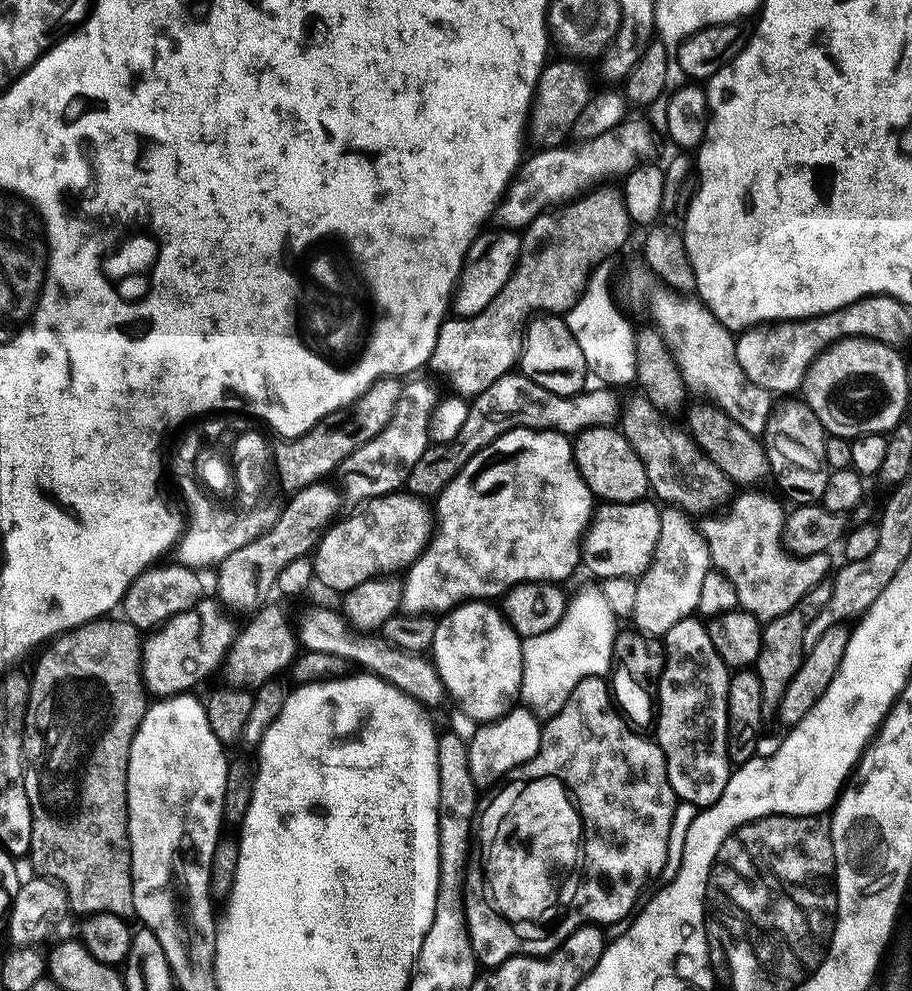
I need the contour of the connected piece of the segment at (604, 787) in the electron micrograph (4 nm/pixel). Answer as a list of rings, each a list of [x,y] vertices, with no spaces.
[[[603,676],[582,678],[582,682],[578,682],[578,686],[570,690],[570,698],[566,698],[562,710],[543,721],[538,754],[534,759],[521,764],[518,772],[521,776],[534,774],[535,777],[553,775],[554,778],[562,778],[572,797],[576,799],[576,809],[580,811],[584,826],[582,837],[584,877],[581,880],[579,877],[566,911],[547,929],[549,932],[545,936],[519,936],[512,929],[515,928],[513,921],[507,920],[496,911],[496,905],[488,895],[483,863],[469,863],[464,882],[464,913],[468,919],[472,949],[477,961],[485,969],[491,970],[512,956],[539,958],[548,955],[549,952],[555,952],[566,937],[581,924],[609,926],[608,924],[616,924],[619,920],[627,921],[633,915],[637,907],[636,899],[639,898],[640,891],[647,886],[648,879],[668,868],[670,826],[672,813],[678,801],[668,781],[666,762],[660,745],[655,739],[648,737],[647,740],[646,737],[632,732],[631,727],[633,728],[633,725],[618,711],[609,681]]]

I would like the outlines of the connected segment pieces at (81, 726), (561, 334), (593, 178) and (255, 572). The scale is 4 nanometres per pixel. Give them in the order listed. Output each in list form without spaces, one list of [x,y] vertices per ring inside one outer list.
[[[101,618],[91,620],[68,632],[55,637],[39,653],[40,661],[36,669],[30,672],[28,685],[28,705],[24,715],[24,758],[27,771],[24,773],[26,798],[30,798],[30,814],[32,815],[32,851],[30,861],[37,868],[41,877],[55,880],[64,887],[68,895],[71,911],[79,914],[93,912],[109,912],[125,918],[134,913],[134,894],[132,893],[132,859],[130,858],[130,838],[128,837],[128,763],[130,762],[130,746],[134,742],[134,734],[142,722],[150,703],[149,693],[144,687],[144,677],[140,675],[140,649],[142,632],[123,618]]]
[[[540,314],[528,321],[518,368],[523,376],[538,382],[538,386],[550,390],[550,394],[559,396],[577,396],[585,391],[589,383],[587,380],[590,380],[586,357],[578,347],[578,342],[574,342],[567,319],[560,314]]]
[[[628,118],[598,138],[572,146],[576,148],[568,147],[536,150],[529,160],[527,157],[521,163],[494,211],[494,220],[500,223],[497,225],[501,229],[523,230],[546,210],[571,202],[605,182],[612,182],[615,176],[627,176],[651,157],[648,155],[652,152],[652,132],[642,121]]]
[[[321,482],[306,486],[300,492],[291,493],[289,500],[292,501],[281,510],[280,517],[277,515],[273,519],[271,526],[264,529],[261,536],[256,536],[250,542],[246,542],[246,546],[242,546],[242,550],[234,550],[234,554],[227,556],[218,565],[217,572],[220,573],[216,576],[216,588],[220,591],[220,596],[218,595],[219,603],[225,609],[237,608],[240,612],[246,612],[245,614],[256,612],[269,599],[267,596],[273,595],[276,579],[278,574],[282,574],[282,569],[289,562],[294,562],[294,558],[308,556],[315,549],[322,533],[329,527],[330,521],[335,519],[337,515],[335,512],[340,506],[340,500],[342,501],[337,489],[333,485],[332,488],[328,485],[328,482]]]

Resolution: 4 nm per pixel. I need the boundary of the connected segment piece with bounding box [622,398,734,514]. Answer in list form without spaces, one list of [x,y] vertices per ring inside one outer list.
[[[637,398],[637,400],[630,401],[629,404],[627,401],[627,404],[623,407],[622,431],[624,437],[626,442],[630,442],[634,454],[638,454],[638,458],[646,470],[648,487],[654,493],[654,496],[656,492],[657,498],[655,497],[655,499],[657,501],[665,500],[663,502],[665,505],[675,506],[689,514],[697,514],[696,512],[715,513],[717,510],[723,509],[733,499],[734,485],[732,480],[725,472],[718,470],[718,466],[714,466],[714,462],[710,462],[708,455],[696,445],[695,440],[681,425],[680,428],[676,425],[676,422],[656,410],[646,399]]]

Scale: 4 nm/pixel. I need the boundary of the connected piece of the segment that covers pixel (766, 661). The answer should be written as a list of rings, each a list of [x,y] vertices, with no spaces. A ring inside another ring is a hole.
[[[825,582],[814,586],[805,594],[802,599],[786,614],[778,618],[767,621],[763,625],[761,634],[760,653],[754,665],[754,671],[758,679],[762,682],[762,702],[764,703],[765,717],[772,718],[779,713],[780,703],[786,688],[790,686],[790,678],[798,674],[798,666],[802,666],[804,661],[806,630],[808,623],[820,615],[820,611],[830,602],[832,597],[832,585]]]

